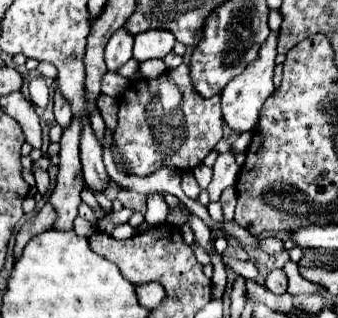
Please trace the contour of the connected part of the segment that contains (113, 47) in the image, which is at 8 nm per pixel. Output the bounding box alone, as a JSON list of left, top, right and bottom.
[105,27,133,71]

